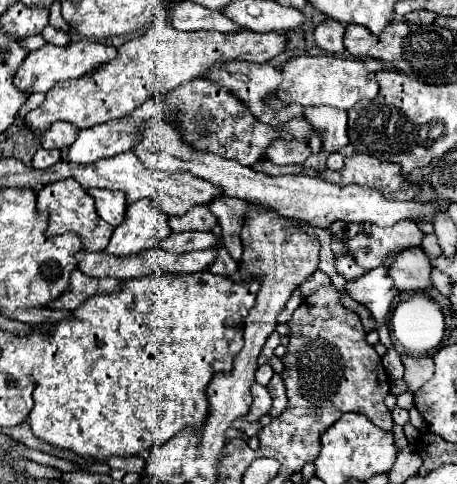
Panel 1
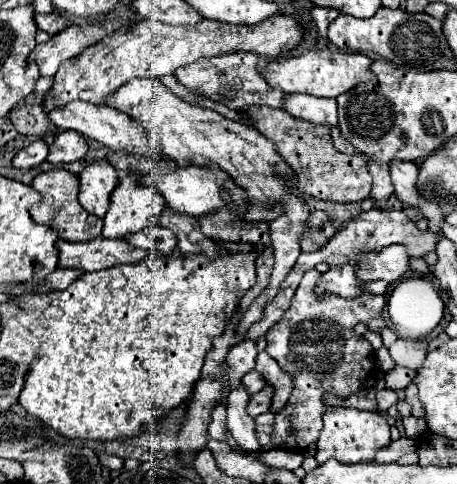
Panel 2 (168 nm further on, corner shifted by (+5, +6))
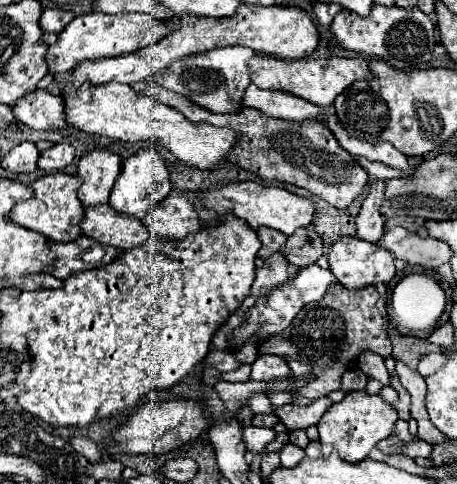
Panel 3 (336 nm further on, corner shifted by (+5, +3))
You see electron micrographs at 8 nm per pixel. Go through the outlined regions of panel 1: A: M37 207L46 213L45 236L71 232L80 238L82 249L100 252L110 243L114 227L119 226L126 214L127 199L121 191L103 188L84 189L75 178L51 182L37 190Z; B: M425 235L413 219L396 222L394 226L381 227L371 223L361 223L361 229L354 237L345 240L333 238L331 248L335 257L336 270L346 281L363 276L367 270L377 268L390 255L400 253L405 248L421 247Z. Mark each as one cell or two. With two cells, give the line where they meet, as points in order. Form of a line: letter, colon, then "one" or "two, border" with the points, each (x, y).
A: two, border (87, 189), (87, 193), (93, 200), (93, 206), (97, 215), (113, 227)
B: two, border (345, 241), (344, 249), (359, 266), (366, 270)

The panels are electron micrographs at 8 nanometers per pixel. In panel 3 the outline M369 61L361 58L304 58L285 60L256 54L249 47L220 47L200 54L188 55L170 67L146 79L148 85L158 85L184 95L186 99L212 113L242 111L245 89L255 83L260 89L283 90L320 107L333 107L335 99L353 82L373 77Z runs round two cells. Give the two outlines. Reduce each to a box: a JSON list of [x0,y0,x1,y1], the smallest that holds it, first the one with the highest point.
[[146,46,255,113],[248,54,373,107]]

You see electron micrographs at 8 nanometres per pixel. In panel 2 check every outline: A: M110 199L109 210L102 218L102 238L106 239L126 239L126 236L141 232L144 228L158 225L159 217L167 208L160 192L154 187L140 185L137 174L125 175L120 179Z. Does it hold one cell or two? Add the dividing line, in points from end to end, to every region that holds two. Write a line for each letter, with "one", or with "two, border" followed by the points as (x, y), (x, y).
A: one

